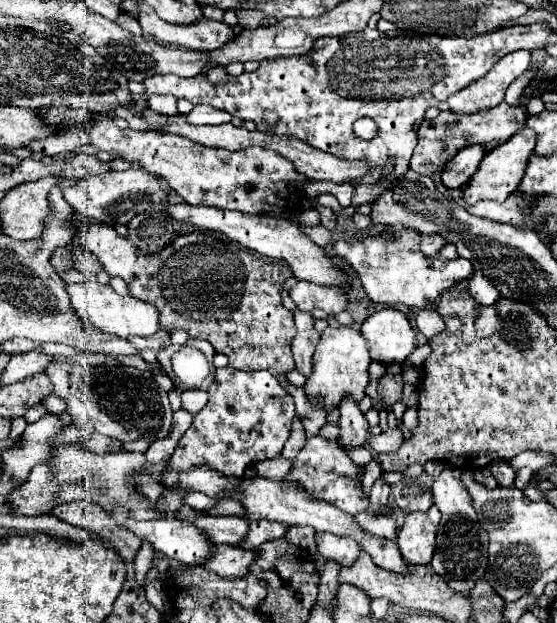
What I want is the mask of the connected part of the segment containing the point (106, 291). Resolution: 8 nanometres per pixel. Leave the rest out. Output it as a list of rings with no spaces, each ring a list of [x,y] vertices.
[[[82,282],[82,284],[66,284],[66,292],[70,294],[70,302],[74,312],[88,320],[96,330],[114,334],[120,338],[126,336],[150,336],[160,330],[158,324],[158,310],[150,306],[148,302],[142,302],[134,296],[120,296],[110,286],[98,284],[98,282]]]

